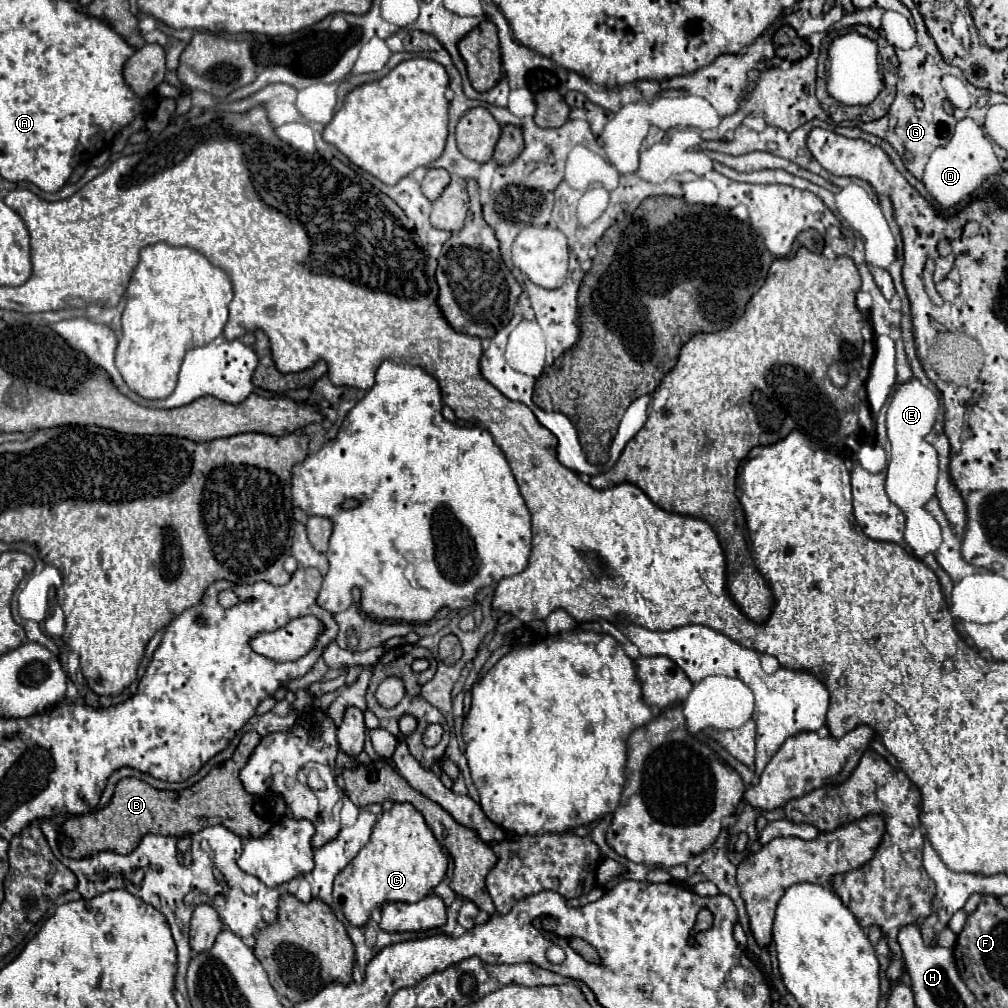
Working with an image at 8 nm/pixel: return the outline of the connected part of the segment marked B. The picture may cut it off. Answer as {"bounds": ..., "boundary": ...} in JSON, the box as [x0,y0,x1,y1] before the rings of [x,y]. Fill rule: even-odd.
{"bounds":[62,730,288,858],"boundary":[[[254,730],[246,732],[230,760],[226,760],[222,766],[212,768],[206,778],[202,778],[198,784],[182,790],[182,792],[166,792],[156,790],[150,784],[138,780],[138,778],[124,778],[116,784],[112,802],[98,810],[96,814],[86,816],[74,816],[64,822],[64,840],[62,840],[62,852],[68,858],[86,858],[102,850],[110,850],[116,854],[130,854],[138,842],[146,834],[164,834],[164,836],[188,836],[194,832],[200,832],[202,828],[220,824],[232,830],[240,838],[260,838],[266,832],[272,830],[274,824],[278,824],[282,818],[288,816],[288,806],[282,796],[268,794],[266,796],[252,796],[244,790],[238,772],[248,762],[254,748],[260,744],[262,736]]]}

